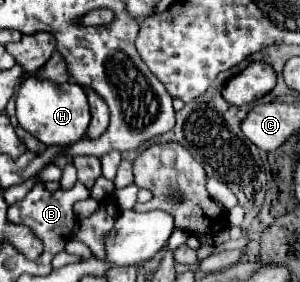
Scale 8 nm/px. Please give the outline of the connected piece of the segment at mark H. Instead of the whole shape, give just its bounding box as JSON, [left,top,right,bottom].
[16,76,90,146]

